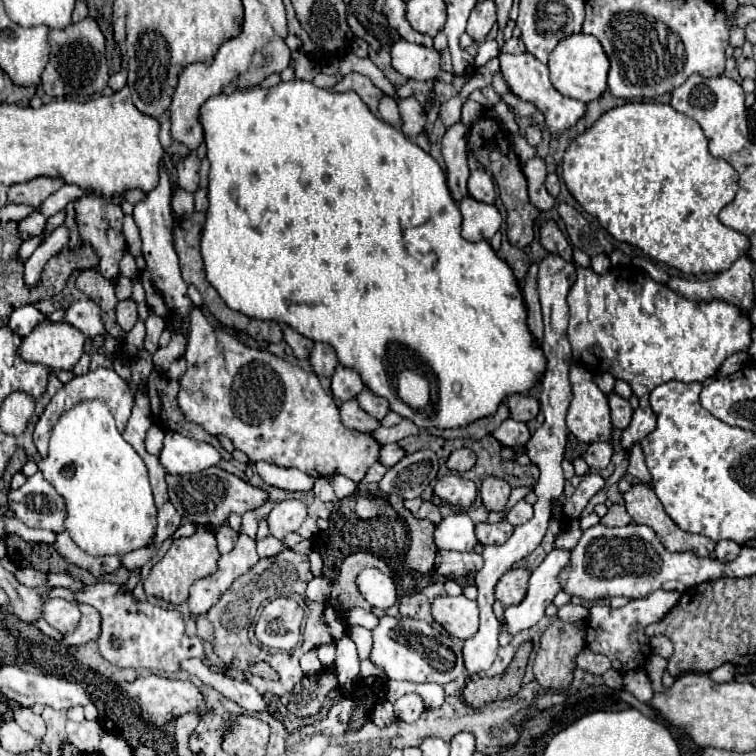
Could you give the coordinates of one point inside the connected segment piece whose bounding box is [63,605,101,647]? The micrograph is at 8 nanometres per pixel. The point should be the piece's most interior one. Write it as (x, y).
(90, 627)

